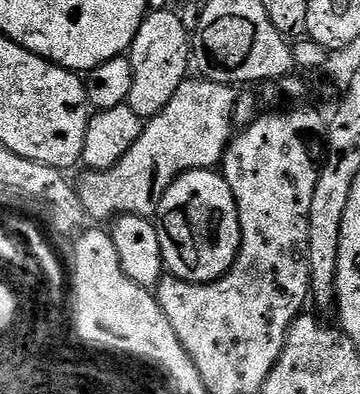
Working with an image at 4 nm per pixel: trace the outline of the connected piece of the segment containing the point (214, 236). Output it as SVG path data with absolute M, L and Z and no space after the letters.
M205 169L178 175L158 205L154 224L161 242L163 266L185 284L213 283L234 265L240 249L240 208L223 174Z

